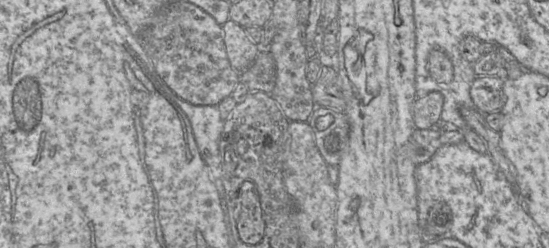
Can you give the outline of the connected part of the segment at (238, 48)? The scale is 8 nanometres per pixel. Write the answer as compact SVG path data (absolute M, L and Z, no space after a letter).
M230 19L222 25L222 29L229 62L241 73L255 60L260 47L250 39L244 27Z

